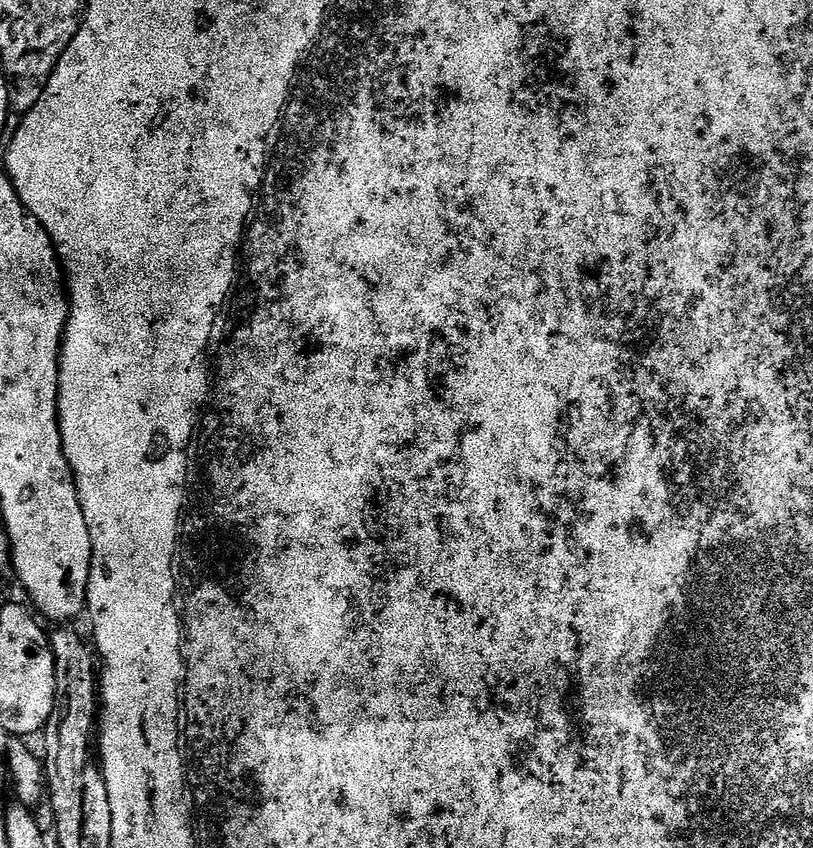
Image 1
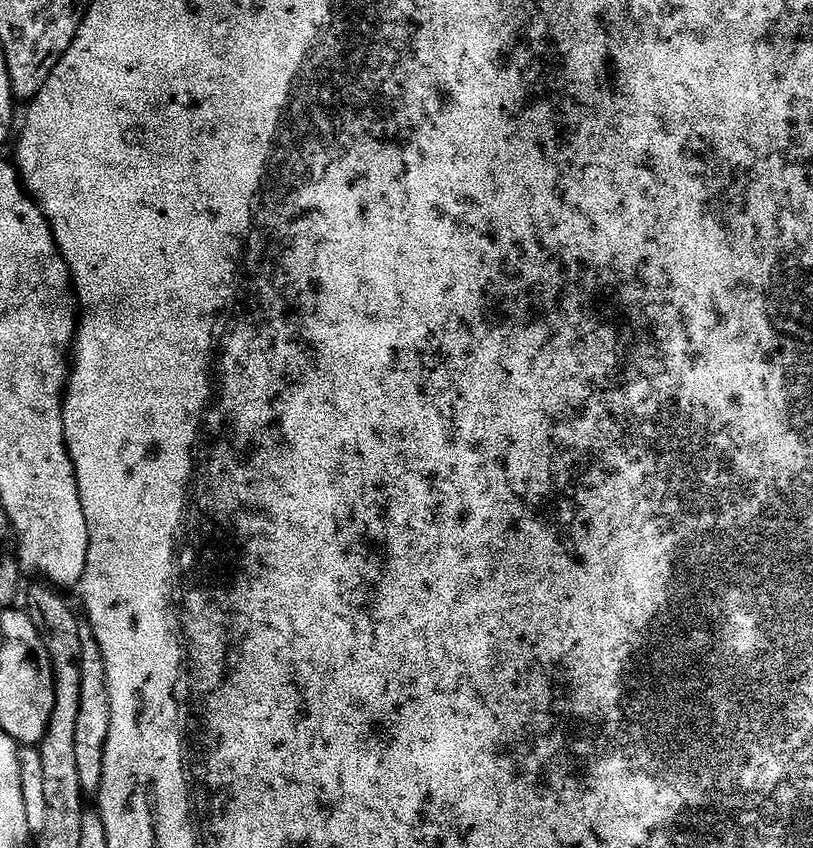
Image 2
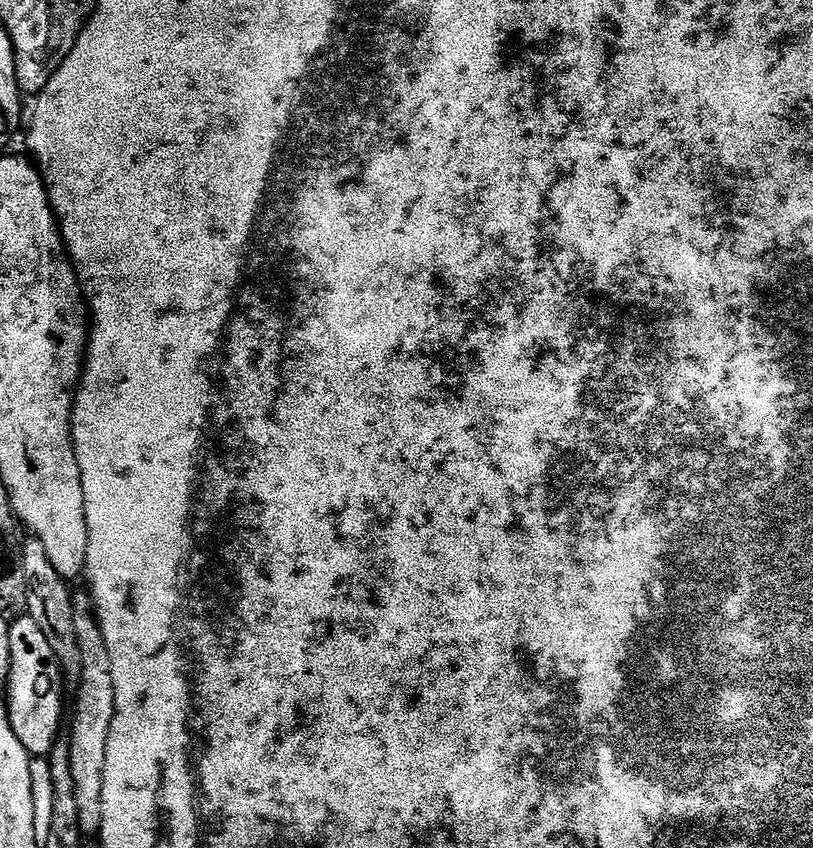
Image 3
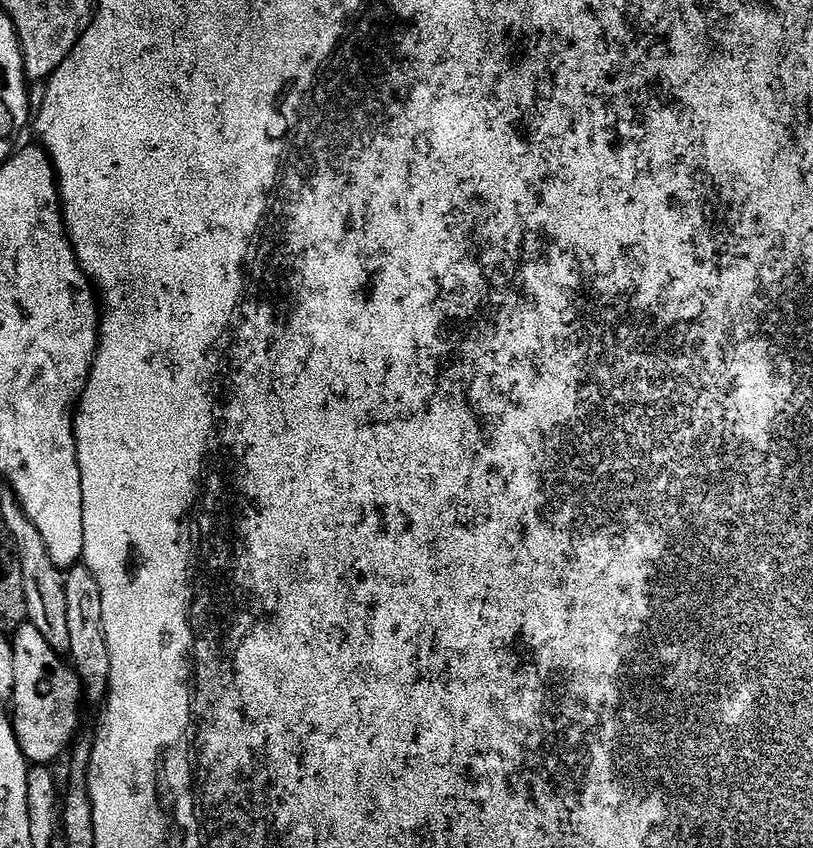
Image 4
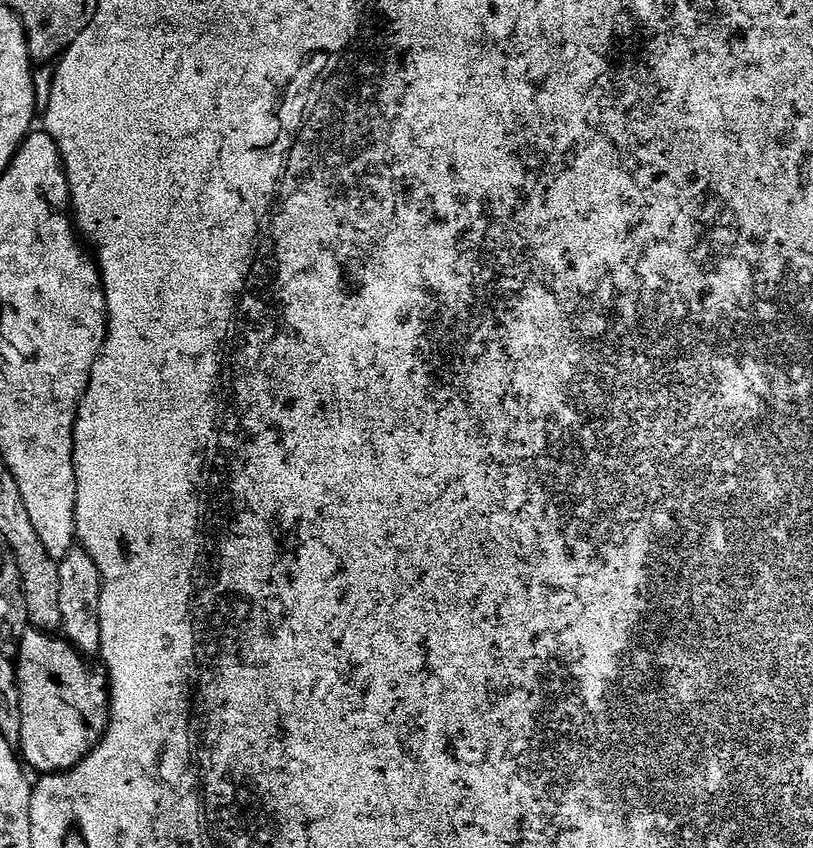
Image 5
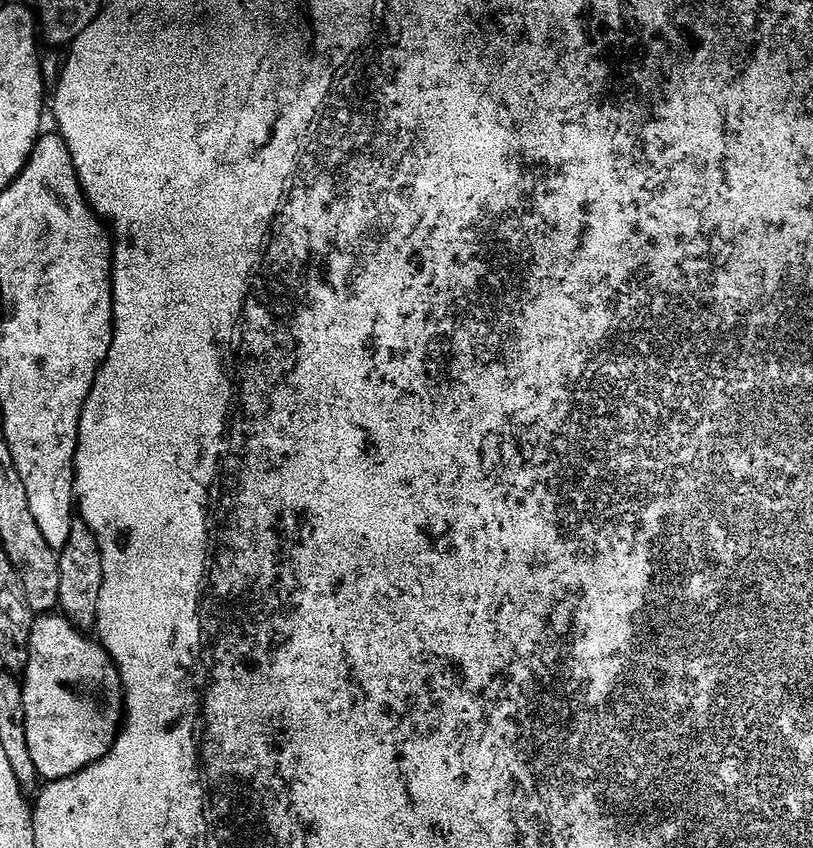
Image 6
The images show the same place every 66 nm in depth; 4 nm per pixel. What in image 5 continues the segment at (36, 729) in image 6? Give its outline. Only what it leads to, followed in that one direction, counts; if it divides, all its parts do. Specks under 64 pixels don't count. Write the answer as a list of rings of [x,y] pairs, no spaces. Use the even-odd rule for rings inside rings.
[[[29,630],[21,638],[16,666],[22,690],[22,738],[18,748],[23,763],[31,771],[33,768],[36,772],[44,772],[40,774],[64,774],[75,769],[108,731],[110,696],[105,691],[105,681],[96,680],[95,674],[88,669],[88,664],[89,661],[59,635]]]

